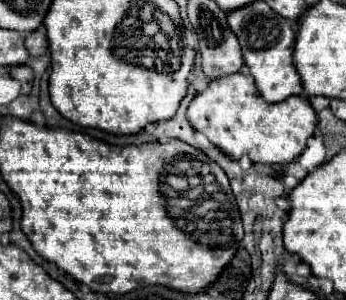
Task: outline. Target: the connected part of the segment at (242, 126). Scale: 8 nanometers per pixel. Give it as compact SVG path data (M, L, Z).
M242 72L212 80L204 92L196 94L188 106L188 120L194 130L204 132L222 152L236 160L248 156L254 164L286 164L296 160L316 130L316 112L306 96L290 96L276 104L264 102L254 88L254 78Z

